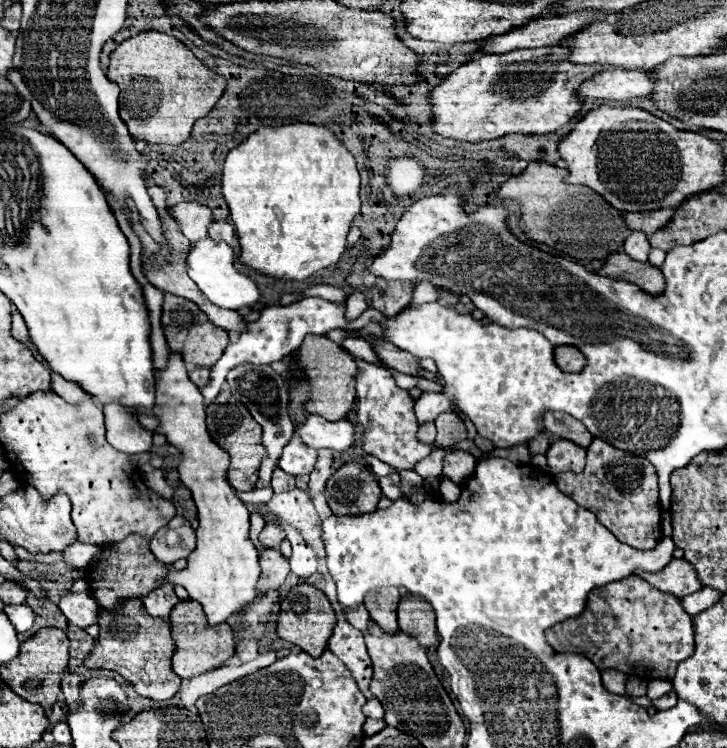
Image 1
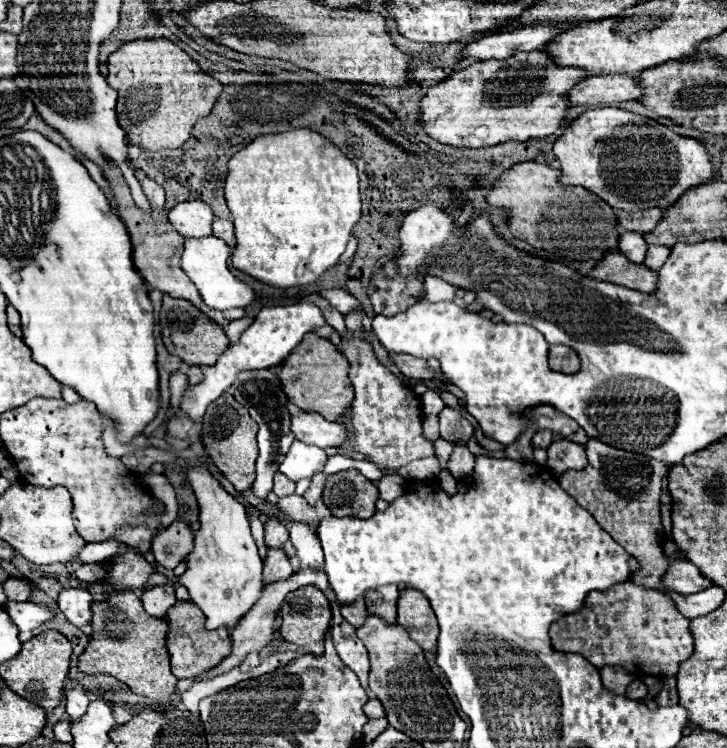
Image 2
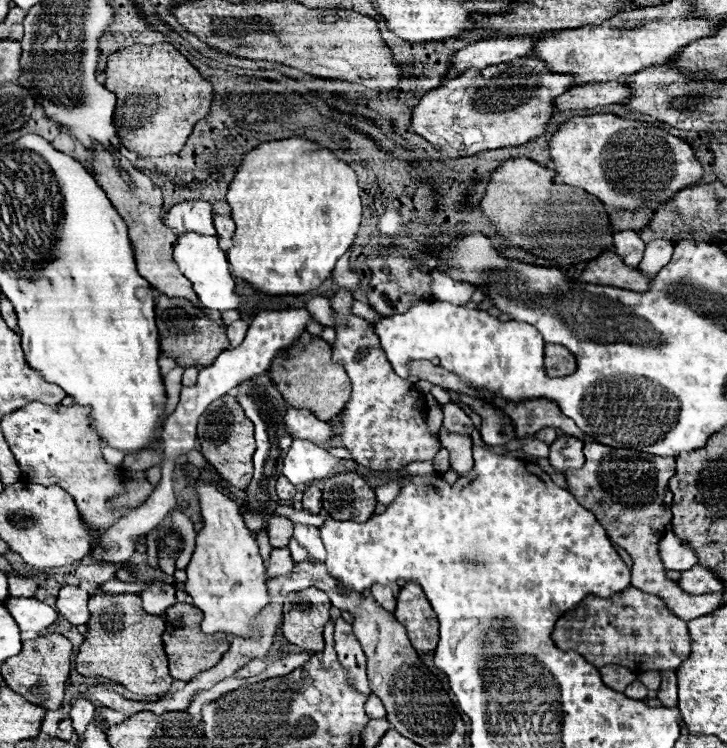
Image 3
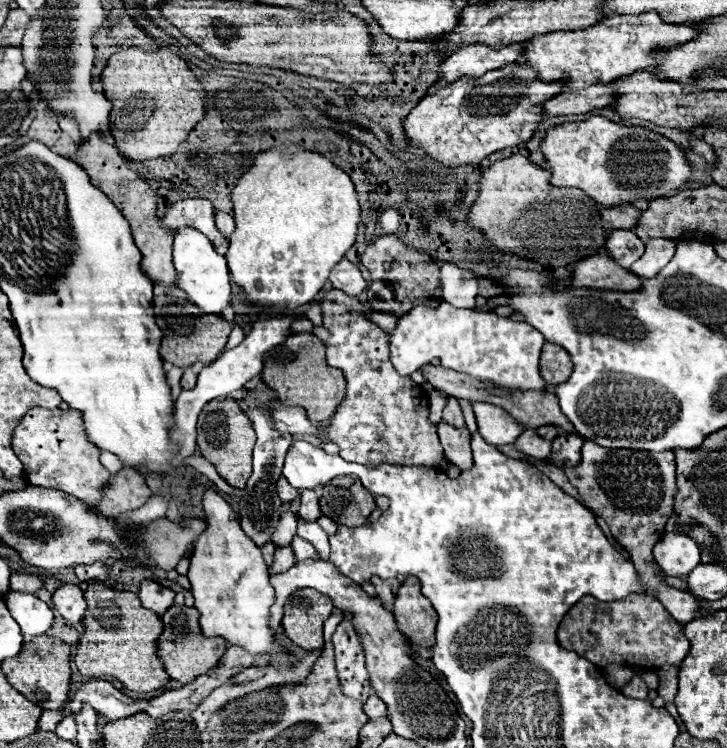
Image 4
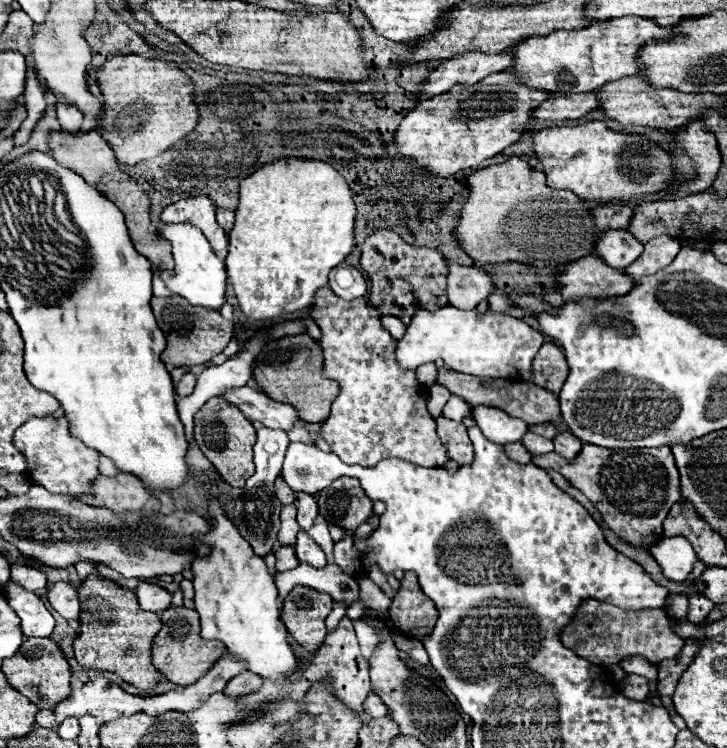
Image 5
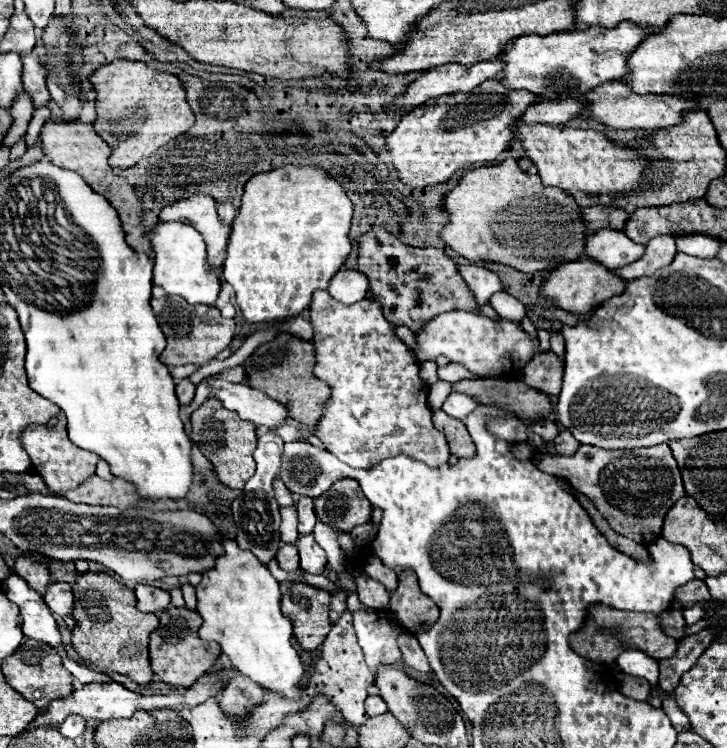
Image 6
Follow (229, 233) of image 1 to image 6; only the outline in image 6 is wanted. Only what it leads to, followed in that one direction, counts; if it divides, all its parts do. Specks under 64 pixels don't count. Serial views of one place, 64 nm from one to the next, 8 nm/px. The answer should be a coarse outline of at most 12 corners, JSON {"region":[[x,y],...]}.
{"region":[[230,202],[218,204],[218,218],[232,224],[238,210]]}

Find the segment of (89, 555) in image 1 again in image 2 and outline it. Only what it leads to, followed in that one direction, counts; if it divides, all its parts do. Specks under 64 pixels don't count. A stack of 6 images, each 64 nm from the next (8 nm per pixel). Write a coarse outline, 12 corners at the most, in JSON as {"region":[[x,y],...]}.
{"region":[[88,542],[76,558],[96,564],[126,552],[126,544]]}

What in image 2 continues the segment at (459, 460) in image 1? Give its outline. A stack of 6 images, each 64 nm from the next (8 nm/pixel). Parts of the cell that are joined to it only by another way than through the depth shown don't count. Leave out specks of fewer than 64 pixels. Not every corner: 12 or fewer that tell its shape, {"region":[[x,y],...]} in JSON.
{"region":[[458,442],[448,472],[462,480],[474,470],[474,454]]}

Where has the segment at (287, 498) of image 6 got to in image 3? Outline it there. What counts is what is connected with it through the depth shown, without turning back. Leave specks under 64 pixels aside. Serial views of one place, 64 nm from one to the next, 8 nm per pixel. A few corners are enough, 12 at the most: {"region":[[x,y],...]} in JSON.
{"region":[[278,476],[276,494],[280,500],[292,500],[296,486]]}

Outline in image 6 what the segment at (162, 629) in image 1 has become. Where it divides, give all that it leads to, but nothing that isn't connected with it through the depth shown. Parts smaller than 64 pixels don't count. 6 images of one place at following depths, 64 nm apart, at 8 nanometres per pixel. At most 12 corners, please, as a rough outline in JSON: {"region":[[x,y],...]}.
{"region":[[108,574],[78,576],[72,646],[148,686],[158,616]]}

